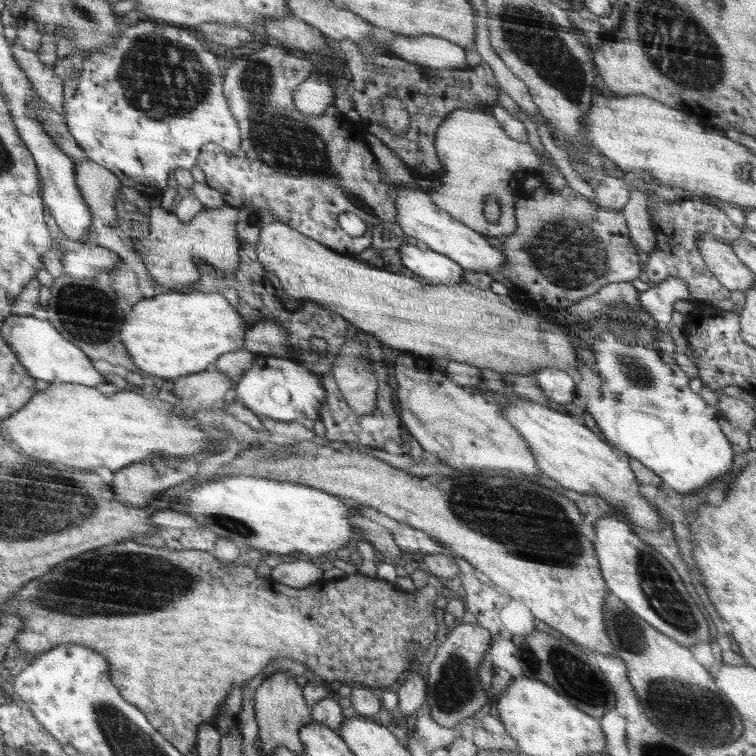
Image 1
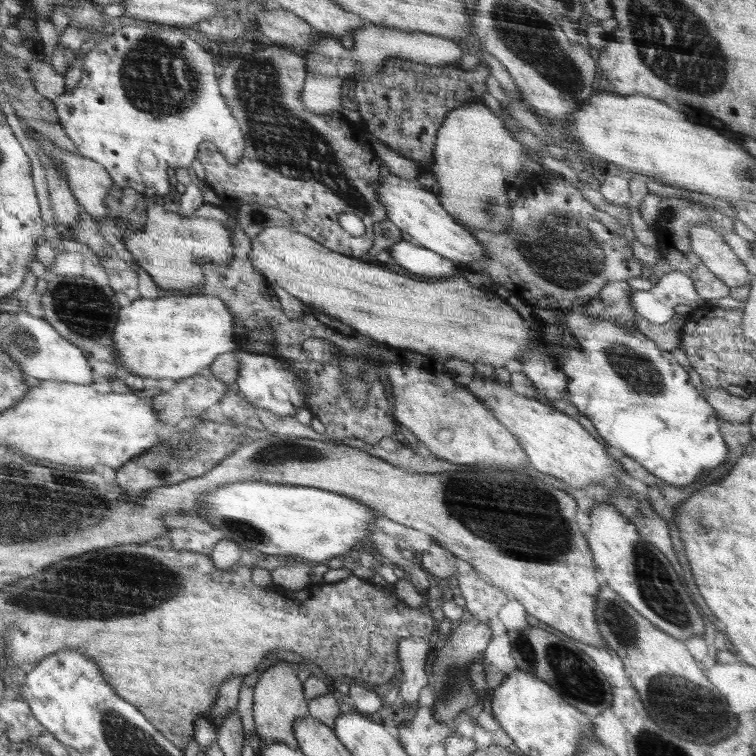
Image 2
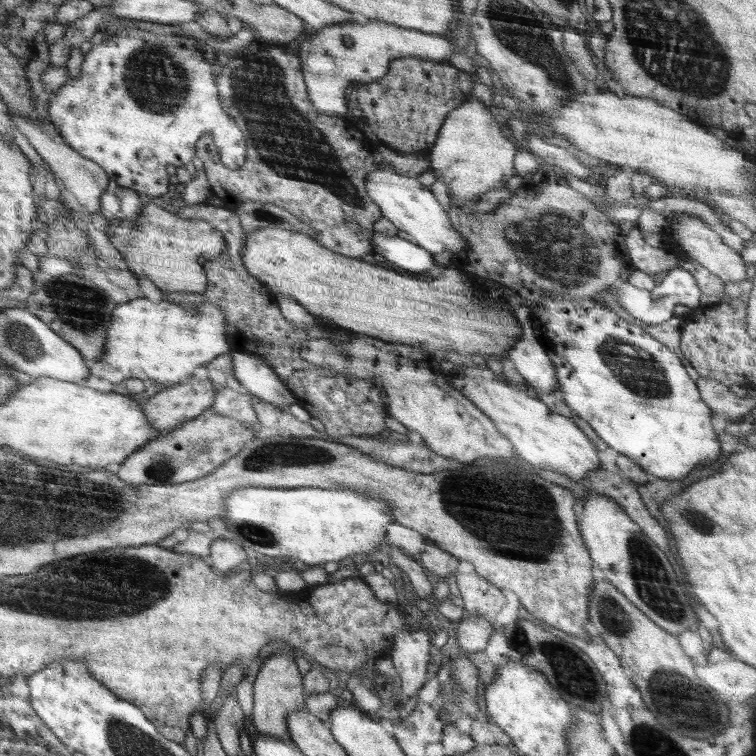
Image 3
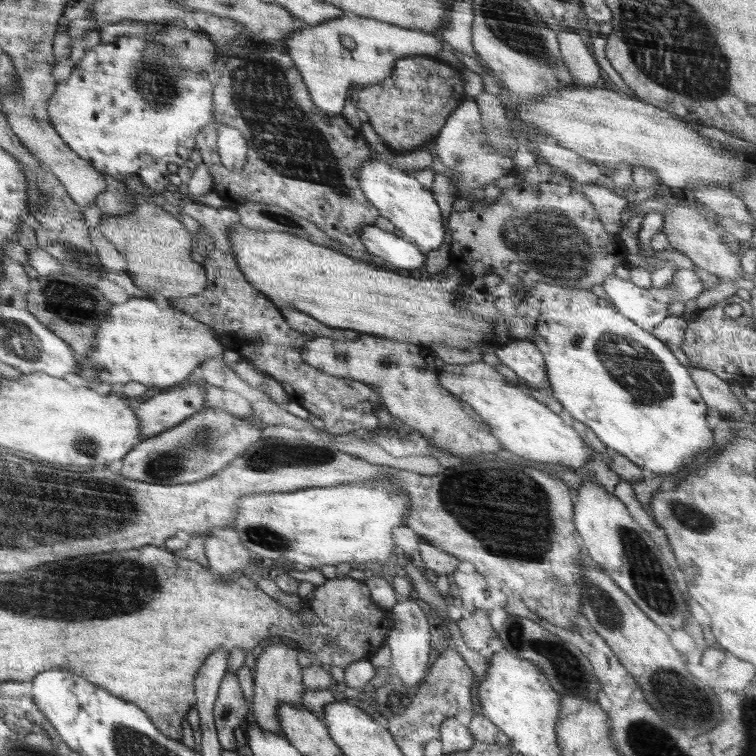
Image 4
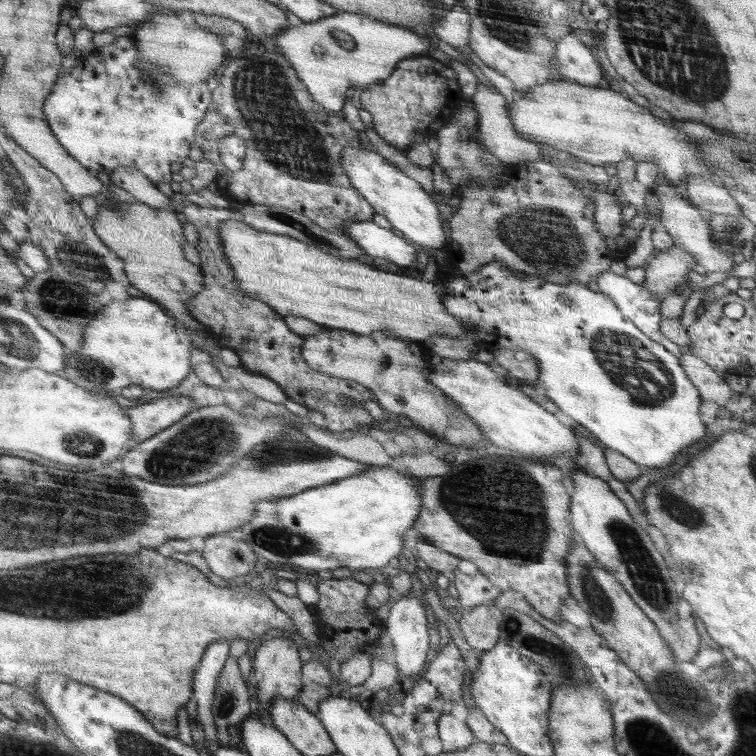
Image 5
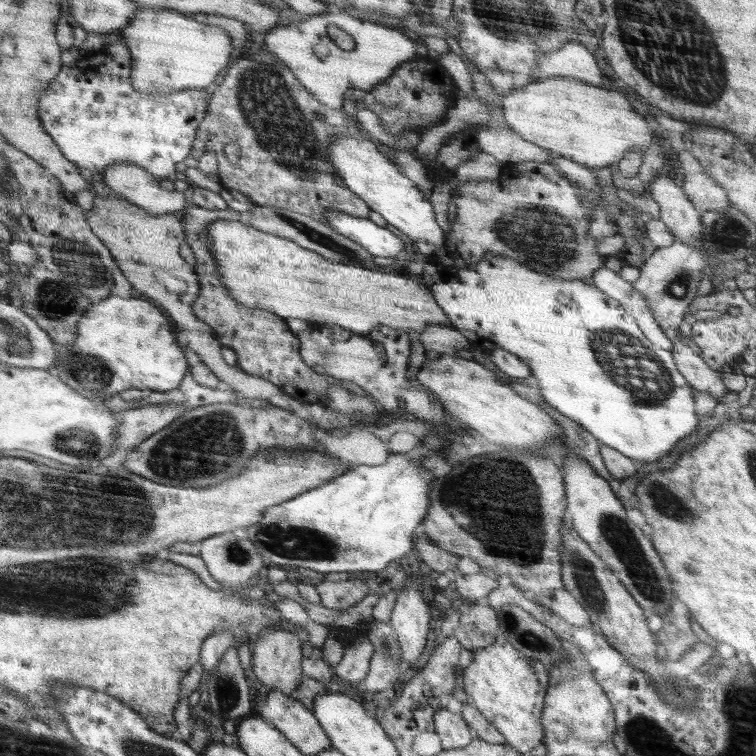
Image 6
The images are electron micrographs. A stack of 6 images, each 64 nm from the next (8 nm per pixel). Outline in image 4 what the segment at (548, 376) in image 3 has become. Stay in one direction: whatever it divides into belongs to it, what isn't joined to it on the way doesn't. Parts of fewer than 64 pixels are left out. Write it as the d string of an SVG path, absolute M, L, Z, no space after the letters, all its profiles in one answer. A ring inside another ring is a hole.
M518 340L512 346L495 350L498 360L511 368L527 384L542 391L548 391L547 370L542 354L528 340Z

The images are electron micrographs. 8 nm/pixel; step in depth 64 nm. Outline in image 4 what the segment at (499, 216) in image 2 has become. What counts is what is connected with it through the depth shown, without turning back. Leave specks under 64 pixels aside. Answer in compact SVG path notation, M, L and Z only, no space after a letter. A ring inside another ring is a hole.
M468 99L459 106L459 109L447 118L447 124L443 126L442 132L436 138L434 146L430 149L434 155L435 167L445 170L449 176L452 174L452 183L458 192L460 190L472 188L482 188L488 184L494 184L494 181L502 176L508 175L512 168L512 160L509 154L496 152L493 146L490 146L488 137L484 134L482 126L482 115L480 107L472 99Z

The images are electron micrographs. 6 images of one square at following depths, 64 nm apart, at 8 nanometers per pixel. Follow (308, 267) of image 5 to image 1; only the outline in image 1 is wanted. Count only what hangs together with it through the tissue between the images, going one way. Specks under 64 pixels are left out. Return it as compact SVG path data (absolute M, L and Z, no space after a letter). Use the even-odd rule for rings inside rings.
M280 220L261 228L254 248L263 269L279 278L280 287L290 299L299 302L308 299L322 304L330 312L336 312L342 318L346 318L356 328L360 328L368 334L376 334L376 338L380 338L380 342L384 342L392 348L400 348L403 353L428 356L429 358L446 358L468 363L479 369L491 368L496 369L499 373L516 375L535 374L542 366L568 370L576 362L574 344L572 344L572 340L566 338L566 334L562 330L554 328L548 322L542 322L542 318L534 312L526 314L508 296L498 296L490 289L476 288L465 280L455 285L430 286L430 282L420 284L414 278L408 278L404 274L394 274L388 270L380 270L380 268L372 268L368 264L362 264L363 261L358 264L356 258L338 255L335 251L324 247L322 243L316 242L316 239L302 234Z

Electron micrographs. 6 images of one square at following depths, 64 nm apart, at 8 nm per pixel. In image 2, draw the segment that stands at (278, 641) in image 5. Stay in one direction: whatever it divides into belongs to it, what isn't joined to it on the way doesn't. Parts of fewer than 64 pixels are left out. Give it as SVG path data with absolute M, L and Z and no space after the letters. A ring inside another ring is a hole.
M280 661L266 669L253 686L253 721L256 740L262 743L281 742L299 750L295 737L295 720L310 714L310 703L302 696L302 684L296 678L292 664Z

